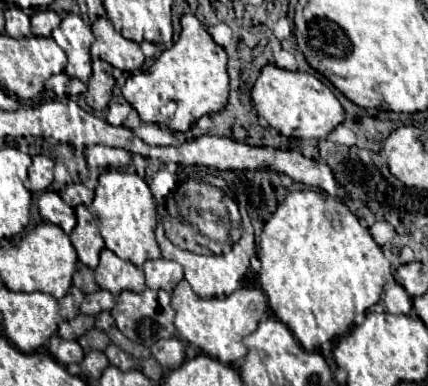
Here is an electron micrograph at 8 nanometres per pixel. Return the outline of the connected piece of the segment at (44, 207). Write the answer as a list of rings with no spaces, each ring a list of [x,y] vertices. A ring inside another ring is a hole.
[[[48,189],[48,191],[40,197],[38,205],[40,205],[40,215],[42,215],[46,221],[62,227],[66,233],[70,233],[70,231],[74,229],[74,225],[76,225],[74,209],[72,209],[70,205],[66,205],[56,191]]]

